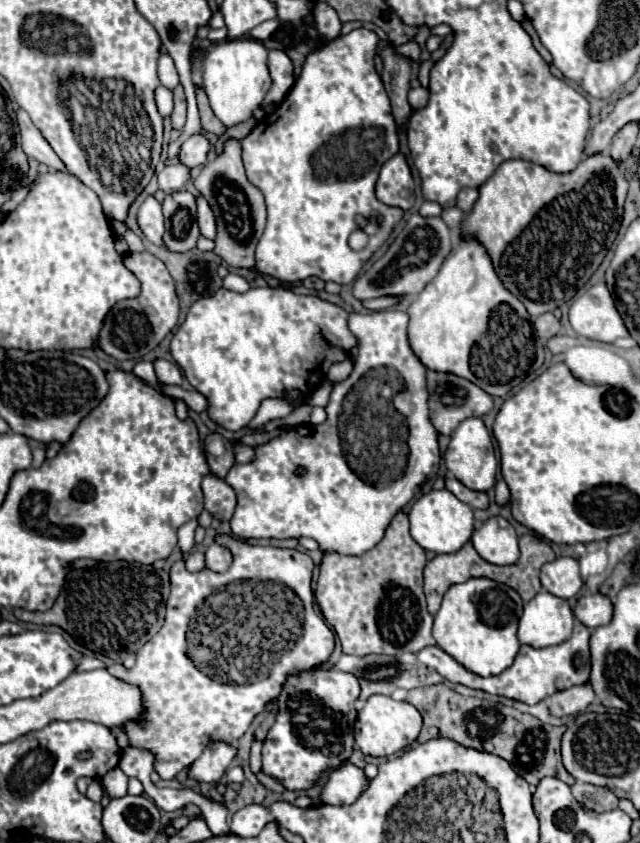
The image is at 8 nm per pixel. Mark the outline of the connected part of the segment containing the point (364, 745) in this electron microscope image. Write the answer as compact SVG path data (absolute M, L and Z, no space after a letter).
M374 694L366 700L364 708L358 710L354 722L354 742L368 756L390 756L416 740L422 728L420 712L408 702L396 702L388 696Z

